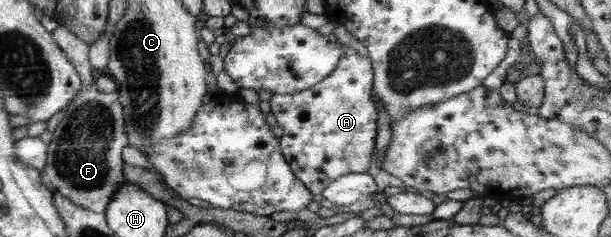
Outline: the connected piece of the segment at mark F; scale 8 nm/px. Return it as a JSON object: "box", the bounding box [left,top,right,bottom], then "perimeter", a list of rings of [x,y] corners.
{"box":[40,26,129,213],"perimeter":[[[63,26],[52,30],[51,34],[77,70],[83,86],[82,93],[67,106],[63,120],[52,132],[47,163],[40,170],[42,181],[51,191],[58,191],[76,206],[90,212],[103,213],[112,195],[126,182],[123,173],[125,163],[121,154],[122,148],[129,145],[129,138],[125,131],[127,121],[124,120],[119,91],[104,93],[98,91],[96,85],[90,85],[97,73],[88,59],[89,44],[82,42]]]}

